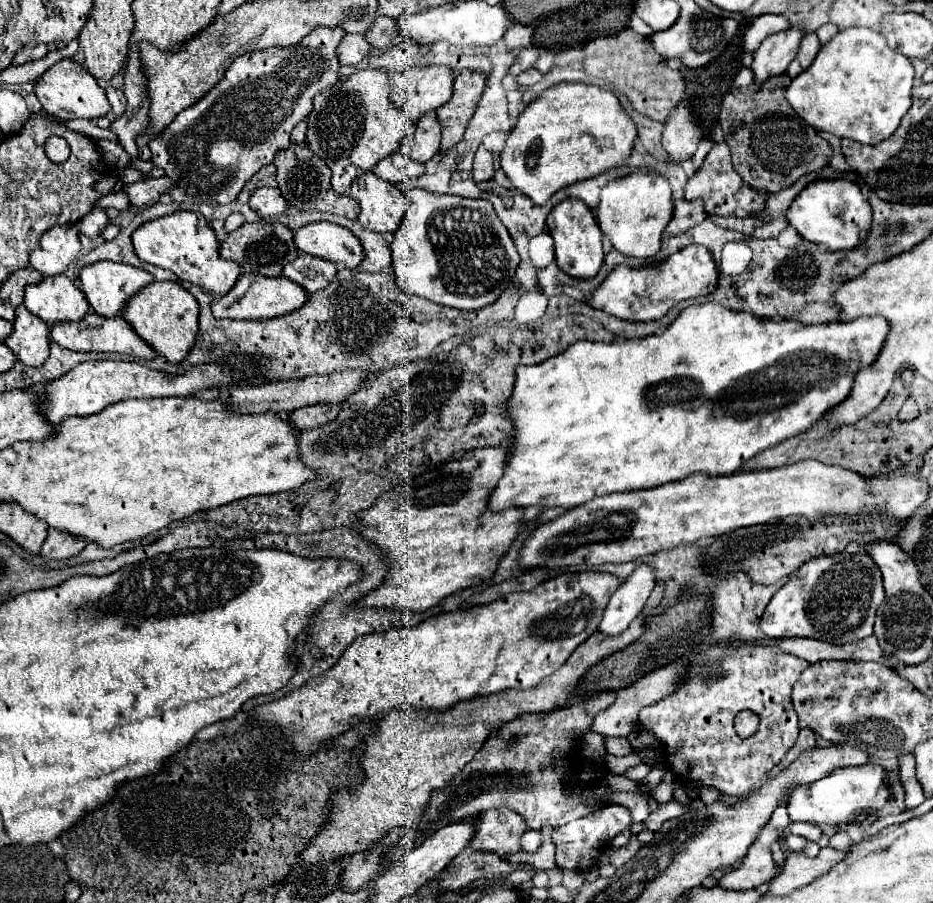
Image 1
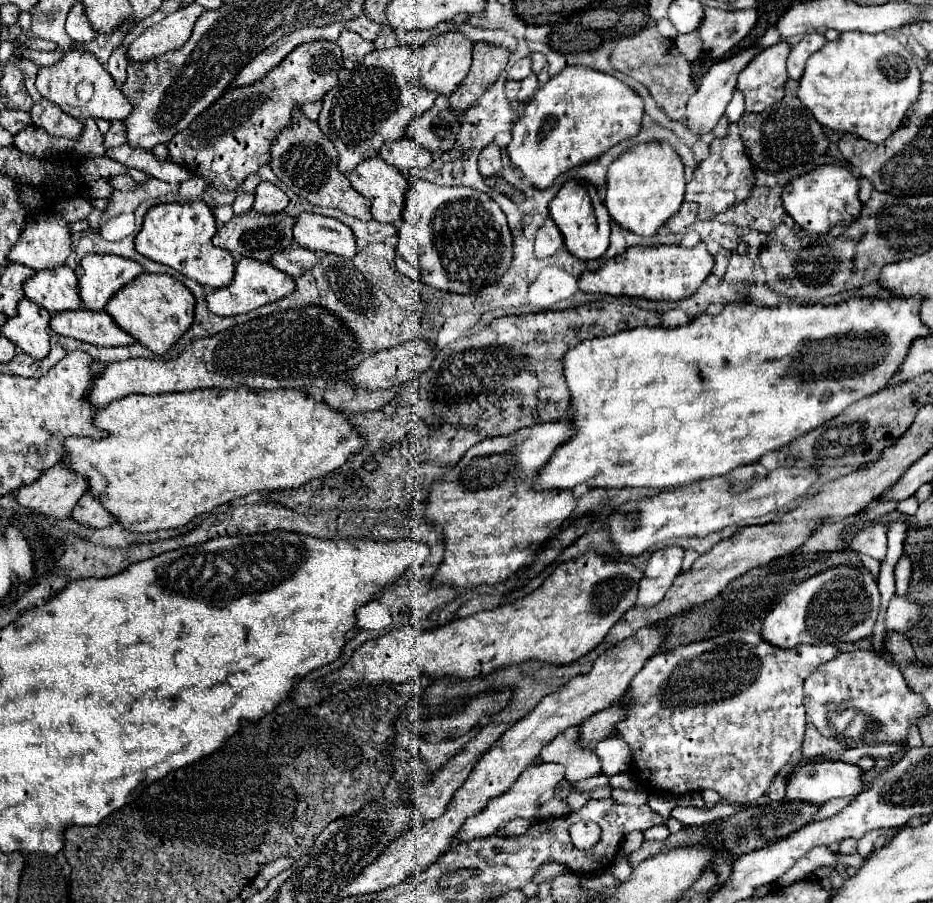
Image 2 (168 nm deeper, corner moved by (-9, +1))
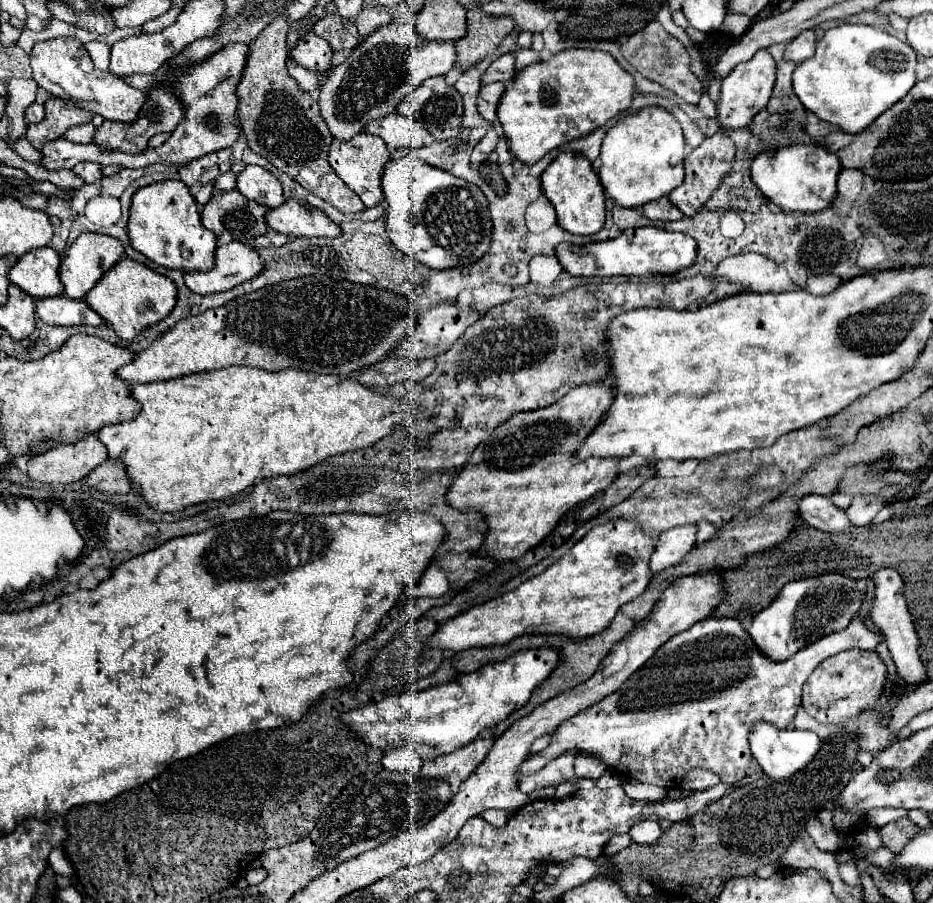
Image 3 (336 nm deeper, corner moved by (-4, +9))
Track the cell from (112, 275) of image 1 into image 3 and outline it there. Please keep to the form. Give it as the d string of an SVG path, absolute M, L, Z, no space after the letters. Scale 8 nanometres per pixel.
M83 232L65 252L65 256L61 258L61 266L59 266L59 278L61 284L65 288L65 296L75 298L75 300L83 300L85 294L101 280L101 276L111 270L119 258L123 256L123 244L107 234L97 234L97 232Z

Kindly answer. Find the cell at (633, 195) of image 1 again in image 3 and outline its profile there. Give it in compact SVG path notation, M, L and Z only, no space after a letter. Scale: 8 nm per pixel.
M645 106L607 130L599 158L601 184L615 202L627 208L641 208L647 202L667 196L685 178L685 140L679 120L661 106Z

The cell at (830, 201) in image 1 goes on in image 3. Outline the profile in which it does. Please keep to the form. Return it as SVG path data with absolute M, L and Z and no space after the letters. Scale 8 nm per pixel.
M789 144L775 152L759 152L751 164L751 180L773 204L791 212L819 212L831 206L837 194L837 174L841 170L839 158L823 146L815 144Z

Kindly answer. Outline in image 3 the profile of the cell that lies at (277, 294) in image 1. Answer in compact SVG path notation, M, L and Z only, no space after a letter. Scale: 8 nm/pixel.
M229 242L217 246L215 250L215 266L207 272L185 272L185 284L189 290L197 294L215 294L223 290L231 290L239 282L251 280L263 270L263 262L259 254L245 246L243 242Z

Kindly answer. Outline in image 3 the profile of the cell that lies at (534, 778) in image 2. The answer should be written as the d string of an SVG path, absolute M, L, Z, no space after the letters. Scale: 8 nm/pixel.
M565 752L559 758L555 758L553 762L549 762L541 772L533 774L533 776L525 776L519 782L519 790L525 794L531 794L535 790L541 790L545 786L557 786L563 782L571 782L577 788L593 788L595 782L593 780L579 780L573 772L573 760L575 754L573 752Z

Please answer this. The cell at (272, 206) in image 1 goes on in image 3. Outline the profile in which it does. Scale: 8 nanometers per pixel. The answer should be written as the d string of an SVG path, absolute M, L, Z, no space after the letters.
M247 166L237 176L237 190L247 200L255 200L267 208L277 208L285 200L281 182L261 166Z

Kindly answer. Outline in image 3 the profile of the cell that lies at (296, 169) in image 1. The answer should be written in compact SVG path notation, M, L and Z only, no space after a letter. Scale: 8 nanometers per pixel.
M277 16L275 22L269 22L267 30L249 44L247 62L235 92L239 98L237 118L243 136L247 138L247 146L331 206L343 212L361 212L365 210L361 198L351 192L351 188L329 166L327 154L333 136L319 114L319 102L309 92L301 90L295 78L287 72L287 30L289 20Z

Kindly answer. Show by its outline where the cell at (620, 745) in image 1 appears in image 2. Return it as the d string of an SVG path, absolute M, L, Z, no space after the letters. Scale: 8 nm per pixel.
M610 736L602 742L598 742L596 754L602 760L602 774L606 774L606 776L628 772L628 766L632 762L630 760L632 756L628 752L628 744L620 736Z

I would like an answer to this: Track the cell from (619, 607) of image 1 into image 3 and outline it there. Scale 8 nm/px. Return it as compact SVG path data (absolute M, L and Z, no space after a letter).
M683 524L671 530L665 530L659 536L659 544L651 556L651 570L659 574L663 568L675 566L689 554L697 540L697 524Z

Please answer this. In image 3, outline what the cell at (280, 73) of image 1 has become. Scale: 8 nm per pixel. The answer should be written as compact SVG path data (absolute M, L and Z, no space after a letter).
M311 32L297 42L297 46L293 50L293 58L297 64L305 66L307 70L319 72L319 70L331 68L333 50L323 38L319 38L317 34Z

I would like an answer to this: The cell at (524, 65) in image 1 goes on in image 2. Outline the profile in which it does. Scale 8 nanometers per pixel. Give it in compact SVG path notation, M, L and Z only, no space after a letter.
M526 56L518 60L510 70L508 70L508 80L522 80L532 72L532 60Z

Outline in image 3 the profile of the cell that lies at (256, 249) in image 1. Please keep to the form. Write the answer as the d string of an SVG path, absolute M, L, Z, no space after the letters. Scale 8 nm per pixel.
M215 190L209 202L203 206L201 222L207 230L215 234L229 230L235 240L251 246L257 236L267 234L269 230L265 224L267 210L269 208L261 206L259 202L247 200L237 190Z

